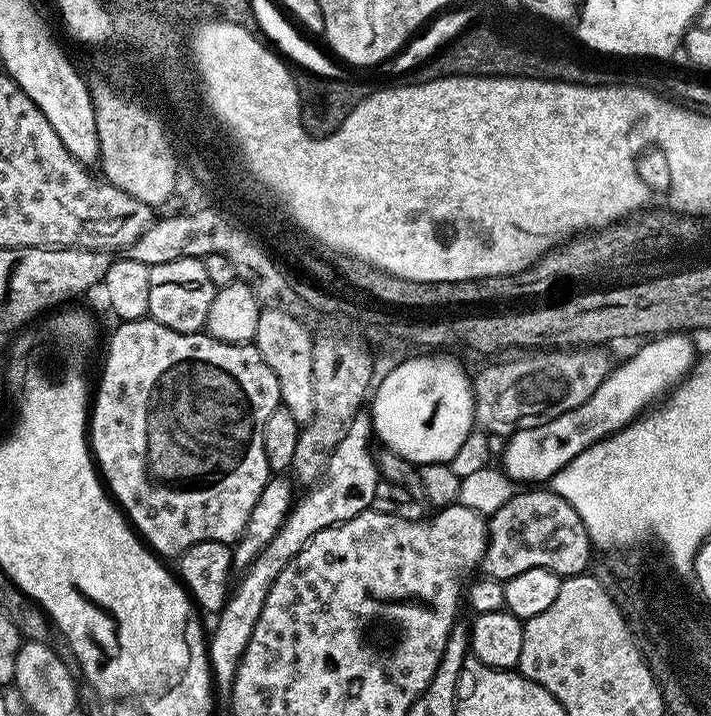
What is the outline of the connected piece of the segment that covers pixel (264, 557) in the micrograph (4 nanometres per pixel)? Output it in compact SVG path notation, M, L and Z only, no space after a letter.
M361 414L350 422L342 442L330 454L330 462L324 468L324 475L311 485L304 497L302 495L293 503L284 524L274 534L270 544L252 562L235 581L224 609L215 617L216 625L210 628L207 637L208 663L214 681L214 688L224 698L231 697L232 683L240 665L242 654L254 634L254 626L258 626L258 614L262 614L262 606L266 606L266 598L270 586L286 570L286 566L306 546L308 539L322 530L335 524L346 522L358 514L369 511L376 500L376 491L382 485L380 469L376 466L374 455L374 433L372 417Z

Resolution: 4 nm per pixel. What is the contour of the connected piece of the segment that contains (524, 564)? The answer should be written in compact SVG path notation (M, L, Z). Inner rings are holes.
M544 486L520 491L487 517L488 549L482 561L483 575L503 582L535 568L545 568L561 578L587 573L594 545L574 506Z

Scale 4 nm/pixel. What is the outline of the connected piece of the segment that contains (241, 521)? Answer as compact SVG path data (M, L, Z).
M151 318L126 320L117 323L115 326L117 328L113 330L112 337L108 340L108 357L104 360L104 373L100 376L100 389L98 389L97 392L95 389L94 403L90 408L90 448L94 453L94 460L98 465L99 475L106 485L107 491L114 497L115 503L126 513L127 519L134 525L135 531L146 541L147 547L151 549L153 553L159 554L161 557L172 556L172 558L179 558L186 550L190 550L190 546L194 546L198 542L206 542L207 540L217 540L223 544L231 545L233 542L239 540L243 534L247 519L250 518L251 510L254 509L254 504L258 500L258 496L262 494L263 487L266 486L270 479L268 463L266 462L266 450L262 446L262 430L266 430L266 418L270 418L272 411L281 407L278 378L274 378L274 370L270 370L270 366L266 366L262 354L258 354L255 343L231 344L230 342L222 342L221 340L214 339L213 336L209 336L207 331L204 330L199 332L170 330L166 326L159 324L157 320Z

